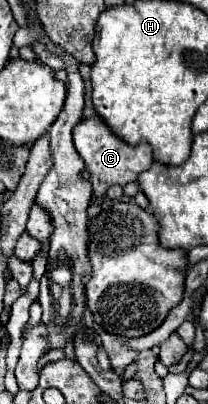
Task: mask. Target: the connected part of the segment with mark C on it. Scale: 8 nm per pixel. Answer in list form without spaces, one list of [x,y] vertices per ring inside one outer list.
[[[99,115],[77,123],[77,127],[73,129],[73,143],[79,155],[85,159],[85,167],[91,173],[89,181],[97,197],[103,197],[111,185],[127,185],[131,181],[137,181],[137,175],[153,163],[153,149],[147,143],[137,143],[137,145],[125,143],[107,127],[107,123]]]

